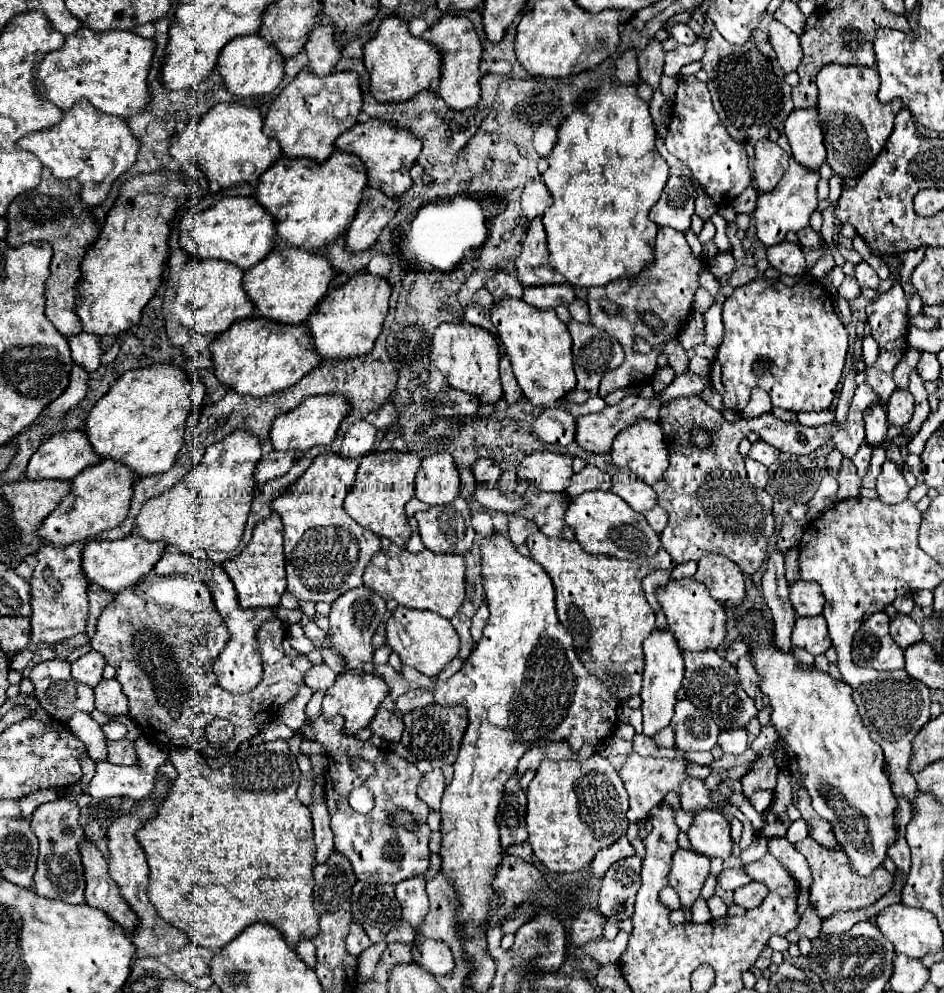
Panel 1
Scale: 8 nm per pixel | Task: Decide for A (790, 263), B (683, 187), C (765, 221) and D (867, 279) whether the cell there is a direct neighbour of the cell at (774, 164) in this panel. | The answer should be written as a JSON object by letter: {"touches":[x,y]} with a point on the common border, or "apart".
{"A":"apart","B":"apart","C":{"touches":[779,181]},"D":"apart"}

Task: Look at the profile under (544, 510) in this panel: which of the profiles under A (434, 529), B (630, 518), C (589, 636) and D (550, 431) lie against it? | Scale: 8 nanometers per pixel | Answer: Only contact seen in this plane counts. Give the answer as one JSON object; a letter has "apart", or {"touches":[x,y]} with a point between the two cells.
{"A":"apart","B":{"touches":[566,522]},"C":{"touches":[556,536]},"D":"apart"}

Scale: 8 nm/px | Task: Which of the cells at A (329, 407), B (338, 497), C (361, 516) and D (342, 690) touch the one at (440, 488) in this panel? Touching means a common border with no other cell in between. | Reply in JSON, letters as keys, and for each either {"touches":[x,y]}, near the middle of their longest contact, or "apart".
{"A":"apart","B":"apart","C":{"touches":[415,476]},"D":"apart"}

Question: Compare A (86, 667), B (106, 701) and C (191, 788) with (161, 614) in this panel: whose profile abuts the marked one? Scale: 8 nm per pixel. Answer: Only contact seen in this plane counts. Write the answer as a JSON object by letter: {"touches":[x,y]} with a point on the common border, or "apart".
{"A":{"touches":[101,655]},"B":{"touches":[124,693]},"C":{"touches":[189,747]}}

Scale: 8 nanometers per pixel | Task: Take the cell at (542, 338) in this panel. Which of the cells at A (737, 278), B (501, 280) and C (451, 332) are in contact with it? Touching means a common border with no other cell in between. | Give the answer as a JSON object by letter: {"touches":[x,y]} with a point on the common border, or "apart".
{"A":"apart","B":{"touches":[508,297]},"C":{"touches":[499,344]}}

